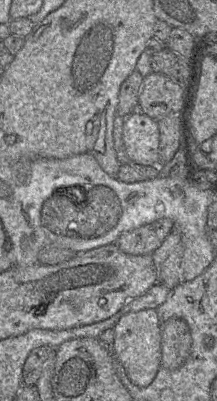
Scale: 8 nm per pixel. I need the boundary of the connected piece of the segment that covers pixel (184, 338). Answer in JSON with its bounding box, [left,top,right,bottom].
[161,319,192,369]

